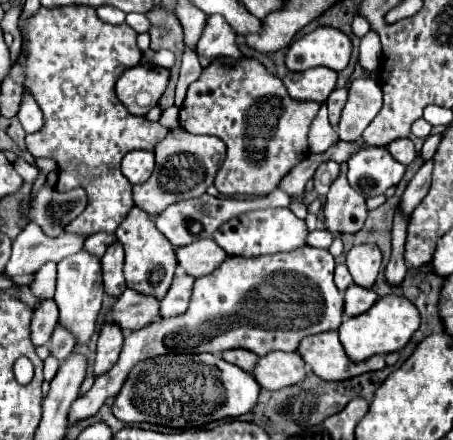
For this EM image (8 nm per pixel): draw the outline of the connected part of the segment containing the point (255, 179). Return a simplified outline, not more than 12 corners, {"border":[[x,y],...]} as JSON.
{"border":[[212,58],[180,126],[224,140],[220,194],[266,196],[320,104],[256,58]]}

